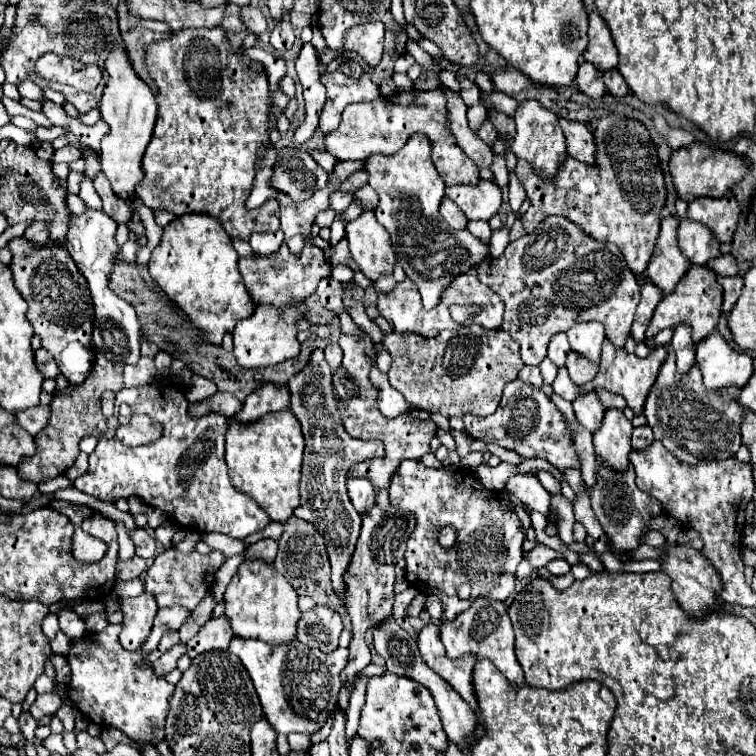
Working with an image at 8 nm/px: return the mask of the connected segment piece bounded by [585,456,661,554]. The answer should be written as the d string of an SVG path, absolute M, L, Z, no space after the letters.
M595 456L595 464L597 464L597 482L593 488L585 486L589 498L591 498L591 506L595 516L599 518L605 534L609 536L609 542L615 550L615 554L619 552L629 552L633 548L639 546L639 536L645 532L647 520L651 516L659 514L659 502L651 500L645 492L639 492L637 484L635 484L635 472L631 472L631 464L627 468L627 472L619 474L613 468L607 468L597 456Z

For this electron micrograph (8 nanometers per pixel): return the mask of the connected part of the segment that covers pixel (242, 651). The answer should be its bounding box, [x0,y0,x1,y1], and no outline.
[229,636,349,734]

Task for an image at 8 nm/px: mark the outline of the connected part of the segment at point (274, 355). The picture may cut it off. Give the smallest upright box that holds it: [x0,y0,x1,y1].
[233,302,309,368]

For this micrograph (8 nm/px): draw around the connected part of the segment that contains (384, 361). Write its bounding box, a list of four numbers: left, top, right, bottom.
[375,344,391,374]

